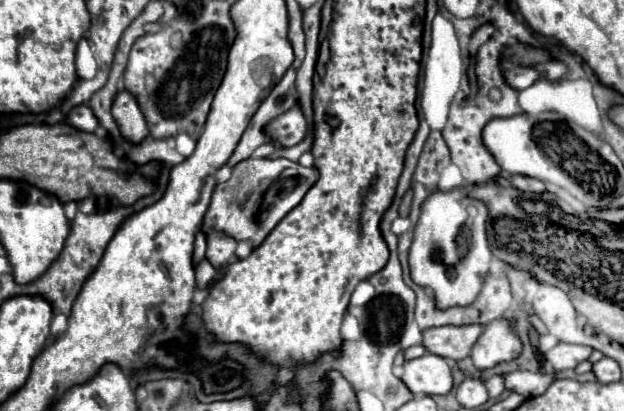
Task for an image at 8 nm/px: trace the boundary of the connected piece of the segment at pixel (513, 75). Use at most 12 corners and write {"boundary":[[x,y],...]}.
{"boundary":[[513,67],[505,73],[517,91],[541,75],[533,67]]}

